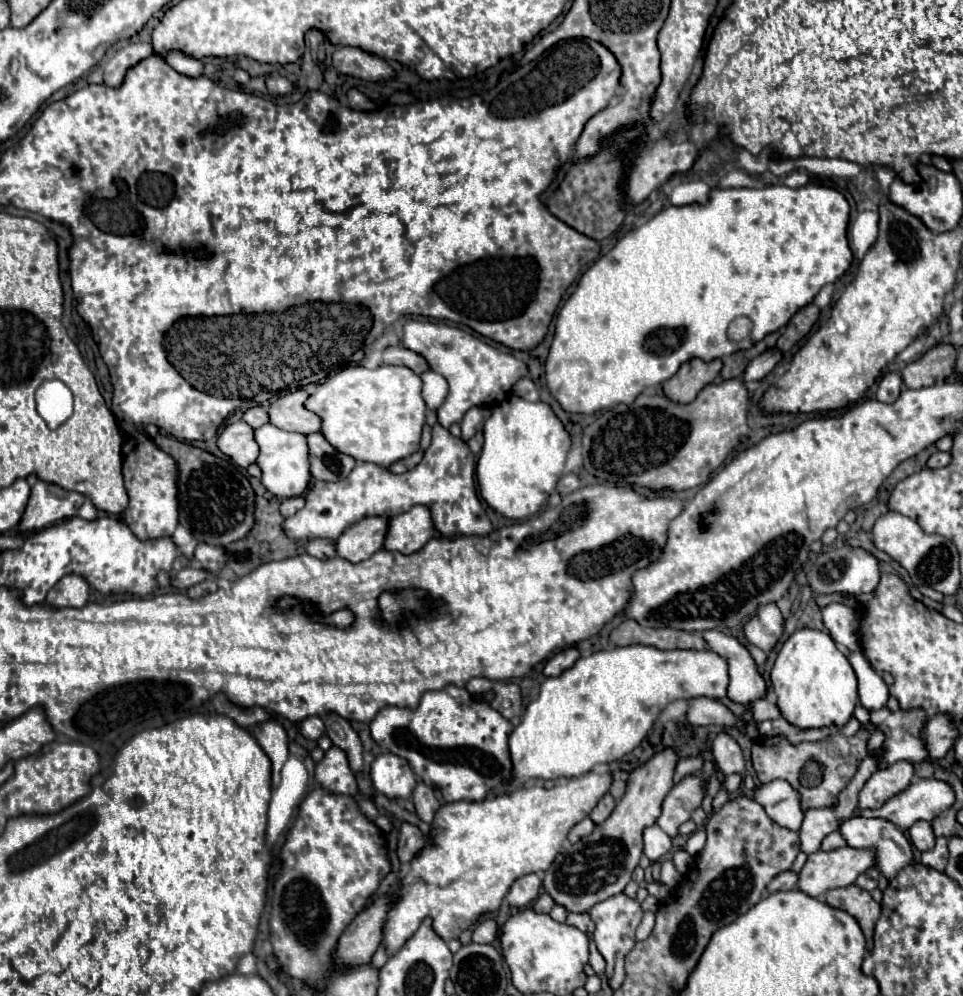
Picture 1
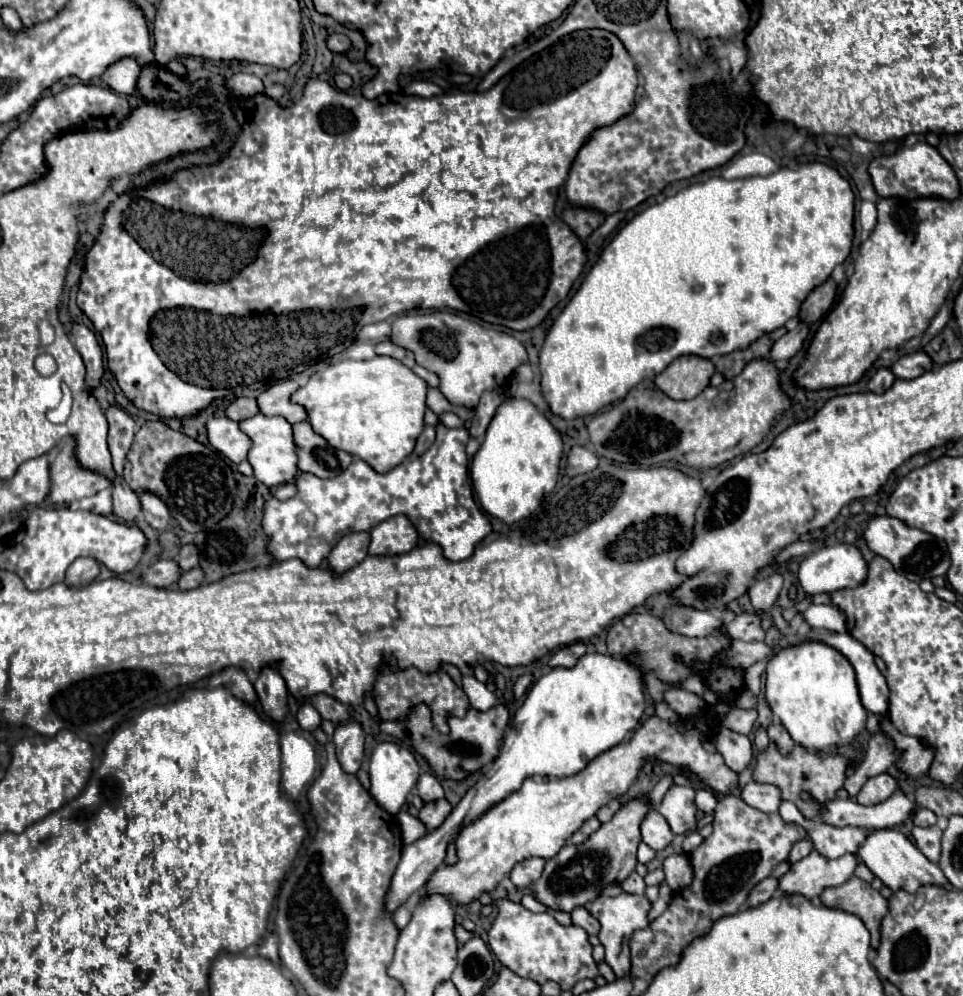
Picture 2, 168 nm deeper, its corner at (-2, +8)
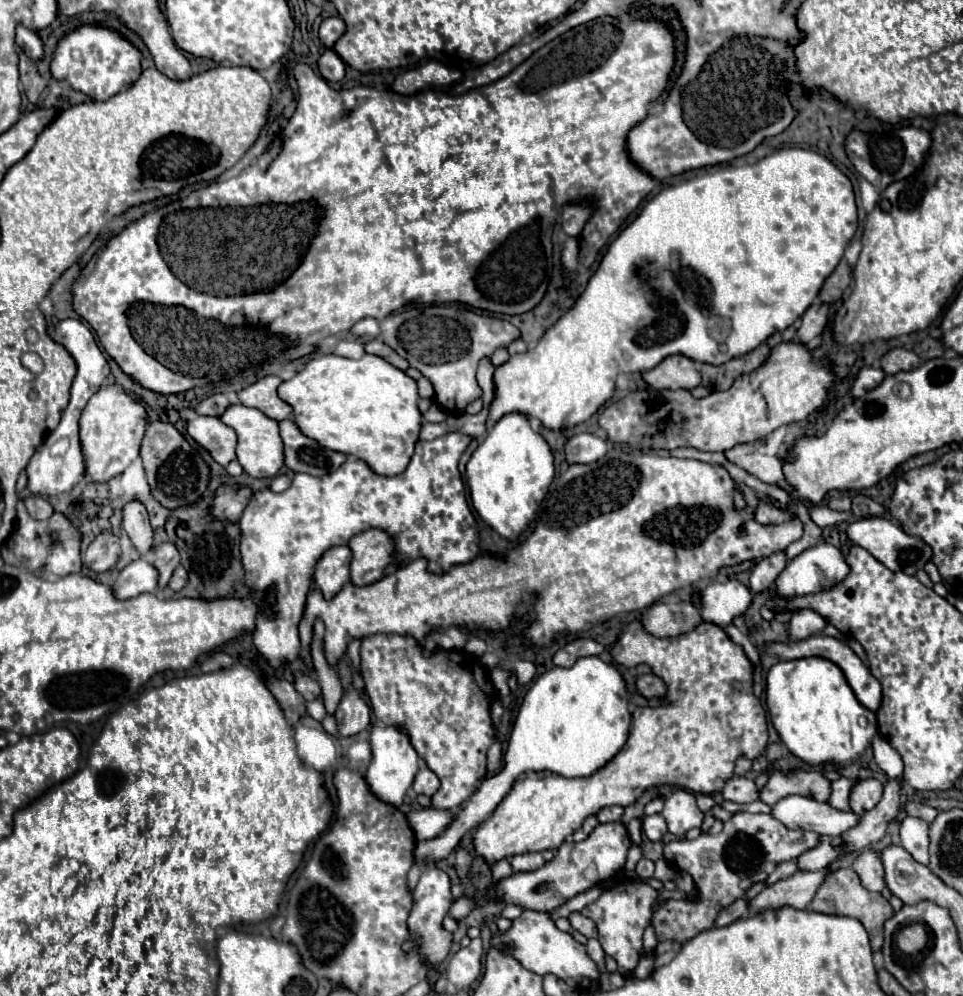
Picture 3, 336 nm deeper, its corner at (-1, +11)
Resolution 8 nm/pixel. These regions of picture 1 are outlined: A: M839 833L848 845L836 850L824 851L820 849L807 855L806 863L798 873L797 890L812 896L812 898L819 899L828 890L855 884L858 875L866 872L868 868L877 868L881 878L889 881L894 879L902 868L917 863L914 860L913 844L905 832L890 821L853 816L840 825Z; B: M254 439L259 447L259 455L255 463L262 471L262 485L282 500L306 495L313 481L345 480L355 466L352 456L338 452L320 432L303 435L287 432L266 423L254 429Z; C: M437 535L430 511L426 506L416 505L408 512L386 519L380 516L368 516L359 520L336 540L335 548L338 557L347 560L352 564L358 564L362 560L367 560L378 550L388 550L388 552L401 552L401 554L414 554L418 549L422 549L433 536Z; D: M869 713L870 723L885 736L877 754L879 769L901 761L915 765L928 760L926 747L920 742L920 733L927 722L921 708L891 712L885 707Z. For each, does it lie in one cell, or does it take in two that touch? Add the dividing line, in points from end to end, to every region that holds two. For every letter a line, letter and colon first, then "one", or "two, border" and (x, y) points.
A: two, border (846, 845), (872, 849), (875, 852), (875, 866)
B: two, border (306, 435), (309, 474), (313, 480)
C: two, border (388, 519), (387, 529), (383, 538), (383, 548)
D: one

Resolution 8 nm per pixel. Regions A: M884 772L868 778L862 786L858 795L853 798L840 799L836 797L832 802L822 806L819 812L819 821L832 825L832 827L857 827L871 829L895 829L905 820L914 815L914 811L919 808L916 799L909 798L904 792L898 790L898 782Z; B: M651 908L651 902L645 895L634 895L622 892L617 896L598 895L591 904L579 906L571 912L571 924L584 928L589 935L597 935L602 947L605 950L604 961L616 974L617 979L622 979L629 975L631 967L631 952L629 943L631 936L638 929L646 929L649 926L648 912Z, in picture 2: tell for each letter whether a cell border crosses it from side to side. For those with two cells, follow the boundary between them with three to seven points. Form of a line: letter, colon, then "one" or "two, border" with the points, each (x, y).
A: two, border (897, 791), (894, 791), (882, 801), (873, 804), (859, 803), (854, 799)
B: two, border (587, 907), (586, 909), (599, 923), (597, 934)

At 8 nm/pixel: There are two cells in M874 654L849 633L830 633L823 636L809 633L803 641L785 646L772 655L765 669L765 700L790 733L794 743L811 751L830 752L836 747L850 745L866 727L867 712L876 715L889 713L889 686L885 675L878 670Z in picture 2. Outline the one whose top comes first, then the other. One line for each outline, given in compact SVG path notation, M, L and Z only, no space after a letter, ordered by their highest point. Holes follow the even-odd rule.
M809 633L805 640L818 640L833 646L852 664L856 671L856 682L862 705L868 713L889 713L889 686L885 675L878 670L874 654L849 633L830 633L823 636Z
M805 640L785 646L772 655L765 669L765 700L790 733L794 743L811 751L830 752L836 747L850 745L866 727L867 711L860 700L856 671L836 648L818 640Z

